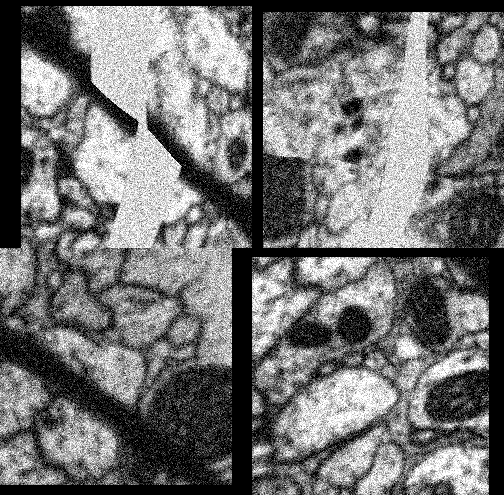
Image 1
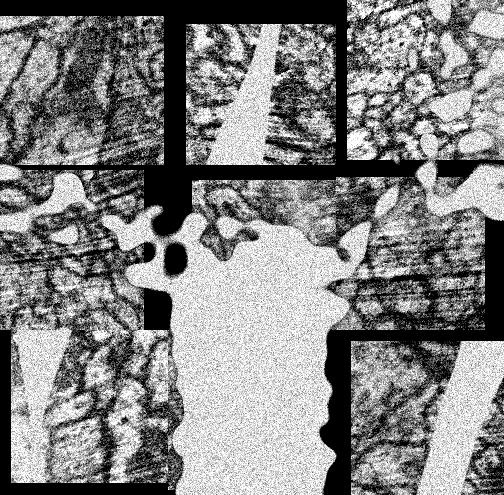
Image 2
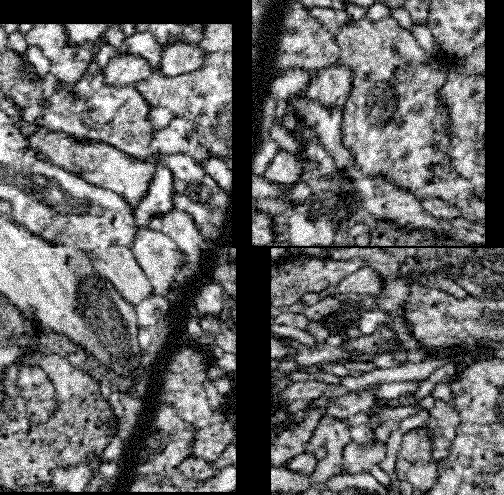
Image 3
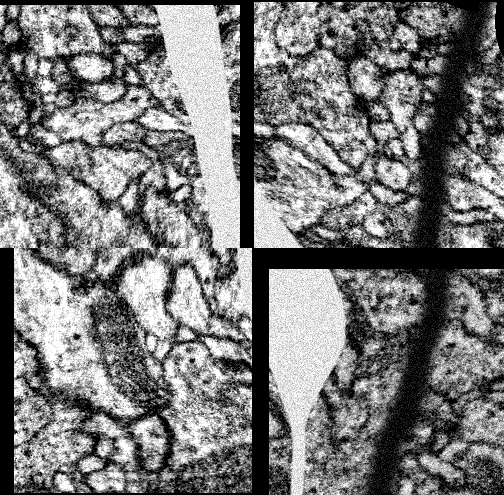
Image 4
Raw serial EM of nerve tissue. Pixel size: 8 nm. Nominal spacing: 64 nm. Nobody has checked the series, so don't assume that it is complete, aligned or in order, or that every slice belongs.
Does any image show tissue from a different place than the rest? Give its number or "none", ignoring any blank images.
1

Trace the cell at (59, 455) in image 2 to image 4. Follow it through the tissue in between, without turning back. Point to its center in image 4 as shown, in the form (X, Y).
(106, 166)

